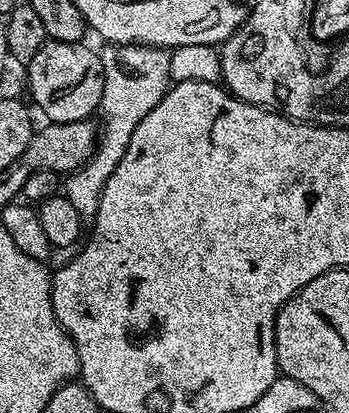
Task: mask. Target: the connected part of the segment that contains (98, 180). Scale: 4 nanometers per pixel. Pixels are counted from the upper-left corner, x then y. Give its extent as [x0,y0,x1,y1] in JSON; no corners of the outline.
[66,43,172,217]

